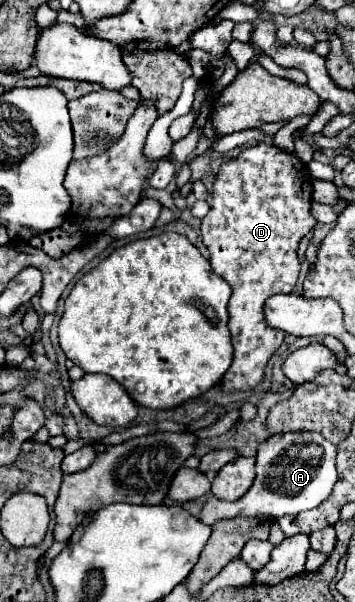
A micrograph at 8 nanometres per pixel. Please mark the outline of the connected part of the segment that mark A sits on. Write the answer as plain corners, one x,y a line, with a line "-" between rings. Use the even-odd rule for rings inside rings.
290,432
260,442
256,454
256,480
252,488
236,502
210,498
200,514
200,520
212,526
220,518
234,516
270,516
300,514
316,508
330,496
336,482
336,446
318,432

